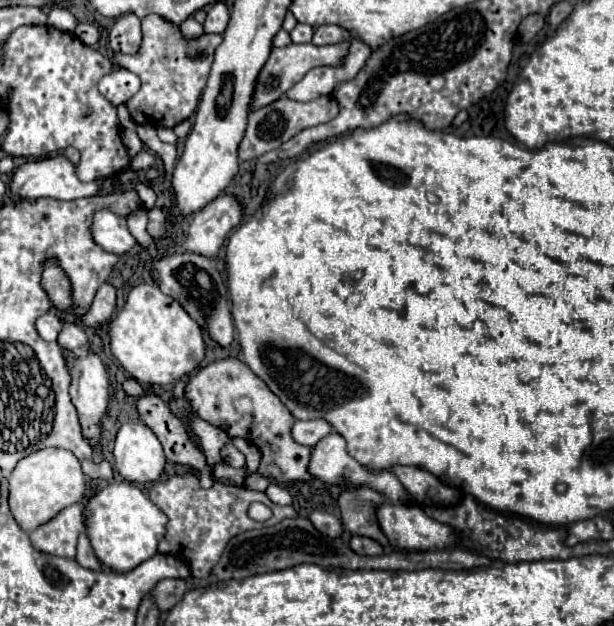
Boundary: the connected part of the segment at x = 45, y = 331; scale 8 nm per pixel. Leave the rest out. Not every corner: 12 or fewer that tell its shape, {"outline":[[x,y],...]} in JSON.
{"outline":[[48,311],[36,321],[42,339],[56,341],[58,319],[56,311]]}

